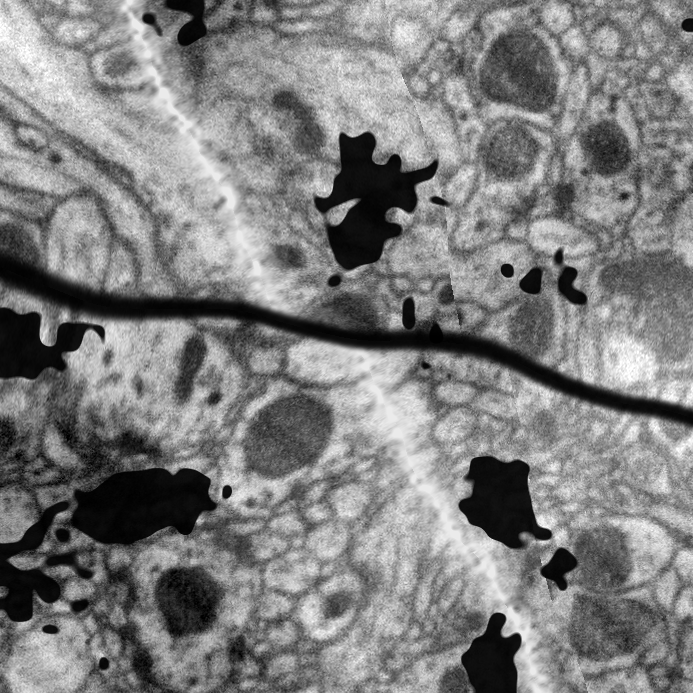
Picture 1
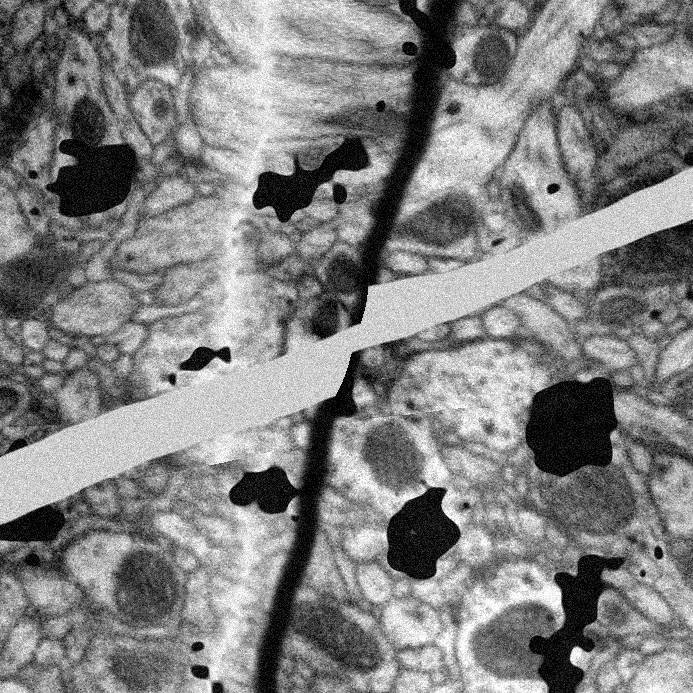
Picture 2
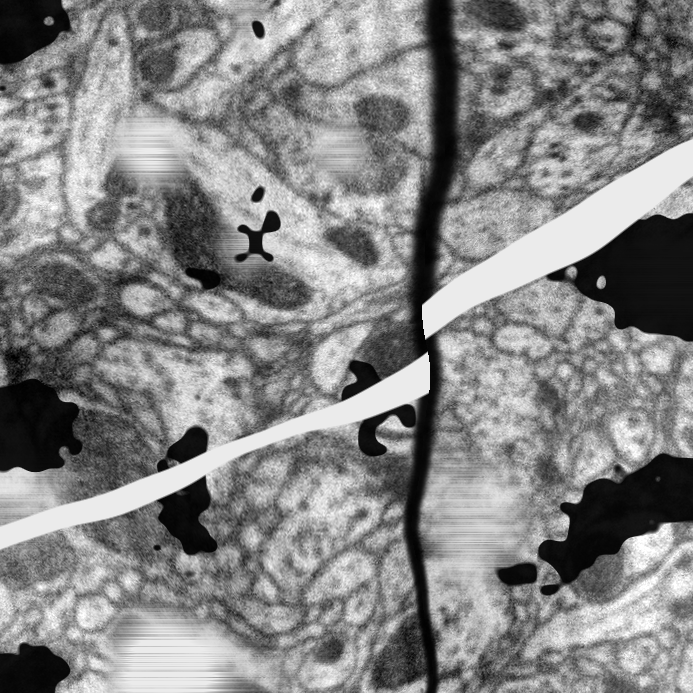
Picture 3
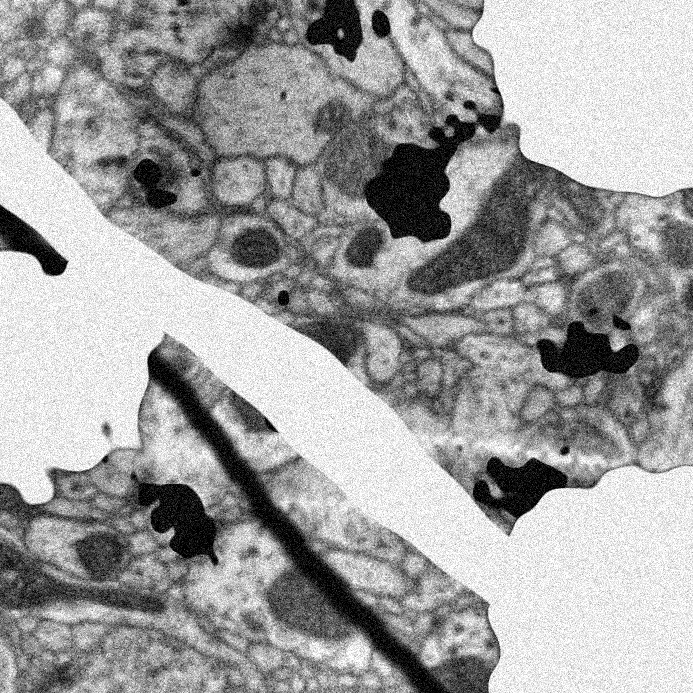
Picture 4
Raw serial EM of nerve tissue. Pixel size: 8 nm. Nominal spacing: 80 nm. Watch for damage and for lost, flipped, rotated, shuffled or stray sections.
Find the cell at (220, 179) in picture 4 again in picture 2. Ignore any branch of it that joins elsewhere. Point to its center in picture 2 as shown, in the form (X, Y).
(174, 191)

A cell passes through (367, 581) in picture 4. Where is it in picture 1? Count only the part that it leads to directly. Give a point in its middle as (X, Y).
(350, 499)

